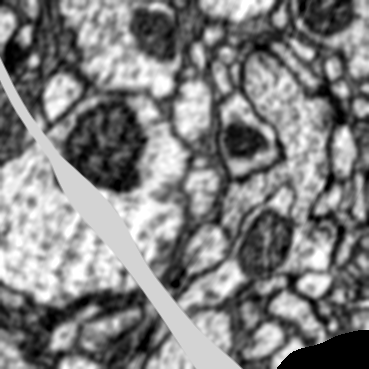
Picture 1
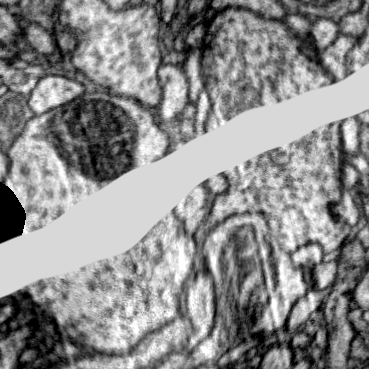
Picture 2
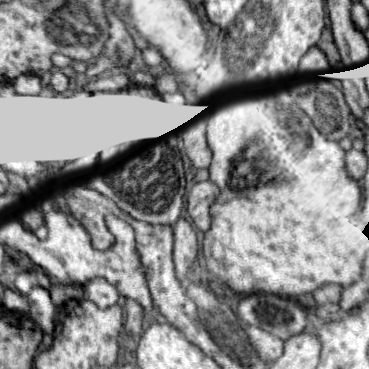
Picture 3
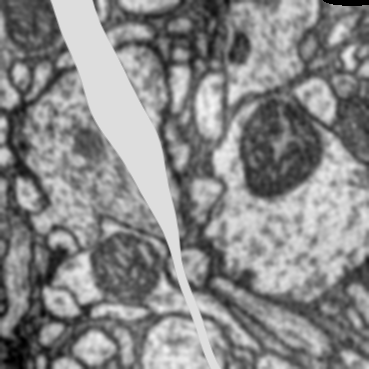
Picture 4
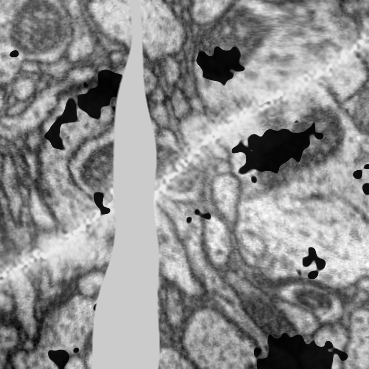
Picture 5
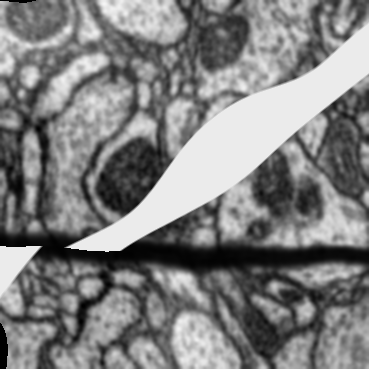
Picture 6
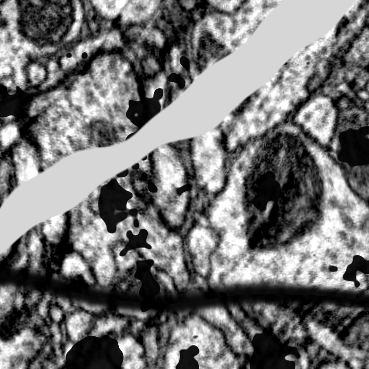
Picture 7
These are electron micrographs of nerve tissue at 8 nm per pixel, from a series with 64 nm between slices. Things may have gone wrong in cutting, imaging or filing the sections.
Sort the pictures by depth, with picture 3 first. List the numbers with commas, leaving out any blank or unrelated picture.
3, 5, 6, 1, 7, 4, 2

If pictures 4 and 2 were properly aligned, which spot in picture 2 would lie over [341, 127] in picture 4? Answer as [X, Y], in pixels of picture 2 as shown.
[25, 111]

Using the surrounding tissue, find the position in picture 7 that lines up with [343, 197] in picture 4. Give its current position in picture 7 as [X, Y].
[344, 253]

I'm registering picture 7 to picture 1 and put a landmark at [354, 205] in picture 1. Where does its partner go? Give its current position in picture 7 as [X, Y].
[43, 259]

